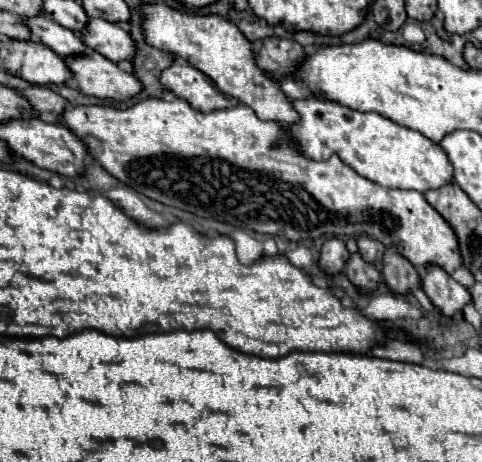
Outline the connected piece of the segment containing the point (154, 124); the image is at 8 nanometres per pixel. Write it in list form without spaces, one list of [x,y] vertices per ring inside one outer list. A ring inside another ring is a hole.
[[[145,98],[125,110],[117,110],[111,106],[75,106],[75,108],[67,108],[63,114],[65,126],[69,126],[89,148],[91,156],[95,160],[101,162],[101,166],[113,174],[115,178],[119,178],[123,184],[131,186],[133,190],[137,190],[139,194],[157,200],[161,204],[179,208],[179,210],[187,210],[199,218],[213,218],[219,222],[227,222],[235,228],[249,228],[253,232],[259,234],[269,234],[269,236],[281,236],[287,238],[289,242],[299,242],[299,240],[315,240],[315,238],[359,238],[359,236],[369,236],[373,240],[379,240],[385,246],[393,246],[397,248],[397,252],[411,260],[413,266],[417,268],[425,268],[425,266],[439,266],[443,268],[447,274],[453,274],[455,268],[461,266],[461,256],[459,256],[459,248],[457,248],[457,238],[451,230],[451,226],[441,218],[441,214],[437,210],[433,210],[429,206],[429,202],[425,200],[425,196],[417,190],[393,190],[393,188],[385,188],[379,186],[363,176],[359,176],[351,166],[347,166],[343,160],[339,160],[339,156],[331,156],[327,160],[311,160],[307,156],[303,156],[299,144],[295,144],[295,138],[291,136],[291,132],[287,132],[287,126],[281,122],[263,122],[255,116],[255,112],[251,112],[251,108],[247,108],[245,104],[227,108],[227,110],[213,110],[213,112],[199,112],[195,108],[191,108],[191,104],[187,104],[185,100],[177,98],[175,102],[167,102],[167,100],[159,100],[159,98]]]

